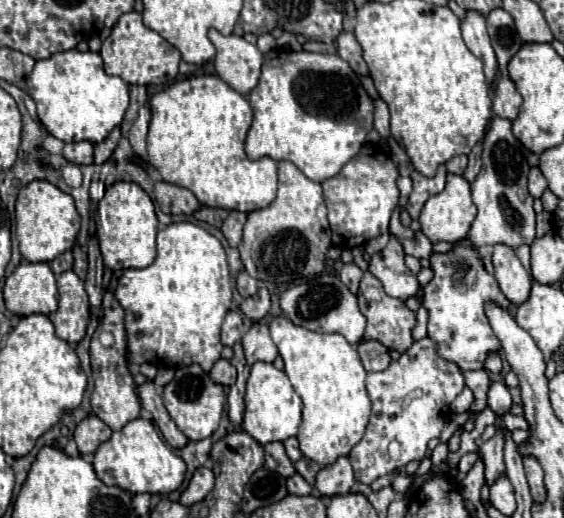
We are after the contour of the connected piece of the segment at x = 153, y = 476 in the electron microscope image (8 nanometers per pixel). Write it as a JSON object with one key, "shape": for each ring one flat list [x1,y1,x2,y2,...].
{"shape":[[138,417,126,423,120,431,114,431,112,437,96,449,94,471,102,483,116,485,128,493,166,495,176,491,182,485,186,475,186,463,162,441,152,421]]}

